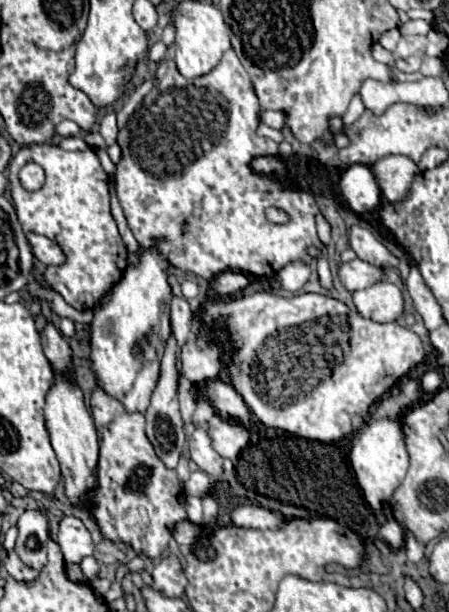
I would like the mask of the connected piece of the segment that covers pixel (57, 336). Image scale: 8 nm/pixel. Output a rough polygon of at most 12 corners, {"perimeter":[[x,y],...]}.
{"perimeter":[[51,321],[41,331],[55,371],[73,371],[71,349]]}

